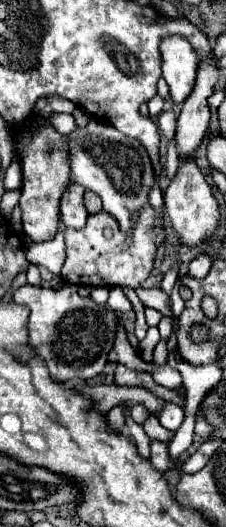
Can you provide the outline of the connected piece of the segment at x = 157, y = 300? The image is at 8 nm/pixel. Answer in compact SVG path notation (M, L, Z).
M139 287L135 291L145 307L155 308L163 316L172 316L171 308L168 304L169 297L160 288L144 289Z

